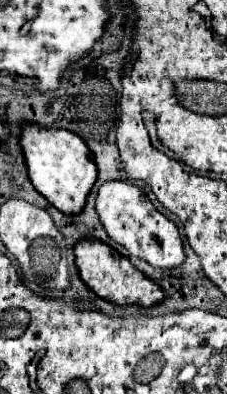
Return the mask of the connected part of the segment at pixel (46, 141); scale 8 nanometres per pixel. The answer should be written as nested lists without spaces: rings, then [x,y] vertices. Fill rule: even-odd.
[[[21,123],[19,145],[25,155],[25,165],[29,169],[29,179],[33,187],[53,203],[59,211],[73,213],[85,205],[85,199],[97,179],[97,167],[93,153],[85,141],[67,129],[39,127],[37,123]]]

